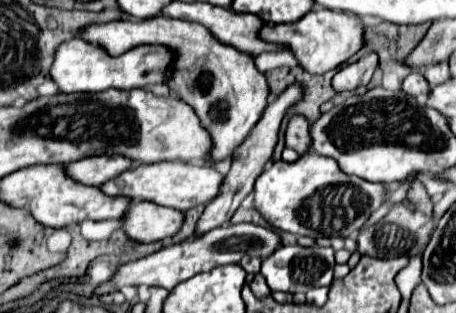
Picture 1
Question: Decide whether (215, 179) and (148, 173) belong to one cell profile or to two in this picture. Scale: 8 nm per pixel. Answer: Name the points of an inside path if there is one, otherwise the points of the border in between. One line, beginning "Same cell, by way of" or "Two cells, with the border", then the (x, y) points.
Same cell, by way of (181, 190)

